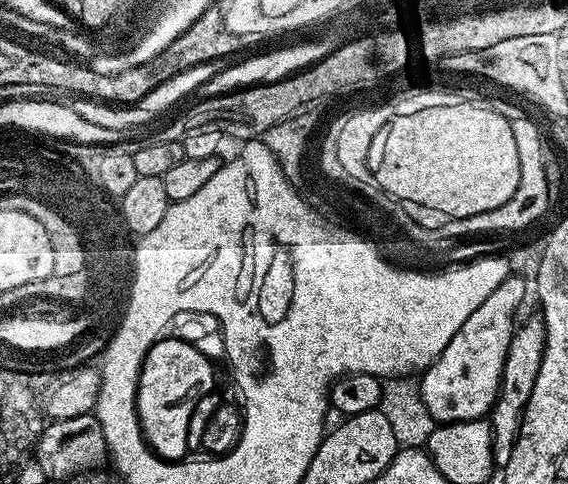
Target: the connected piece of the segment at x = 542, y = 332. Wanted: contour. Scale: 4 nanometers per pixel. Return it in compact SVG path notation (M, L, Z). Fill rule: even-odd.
M539 316L522 322L515 328L512 341L509 342L508 353L505 354L504 371L501 373L501 387L498 399L490 414L491 431L493 433L493 459L497 468L506 467L521 423L523 408L526 407L528 397L531 396L535 385L536 373L539 372L540 361L543 357L543 347L546 344L546 330Z

